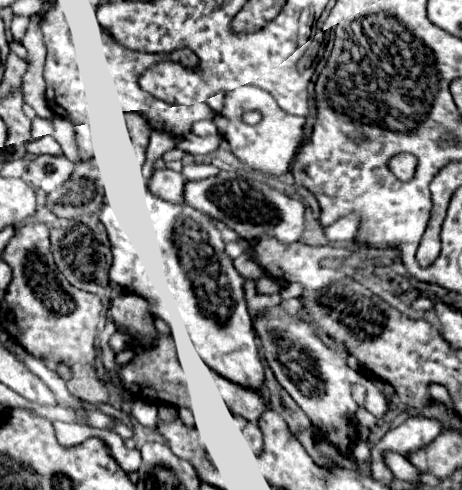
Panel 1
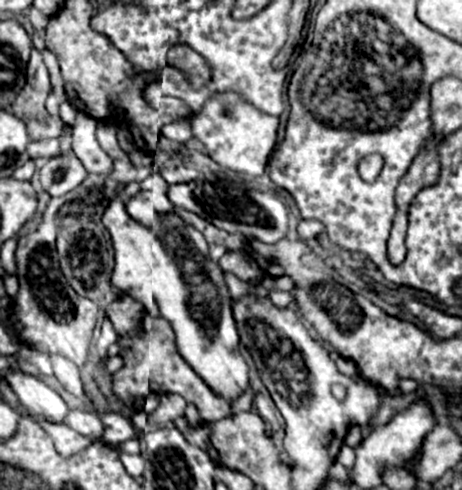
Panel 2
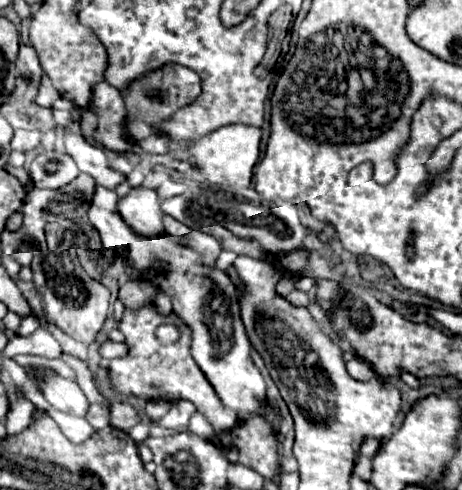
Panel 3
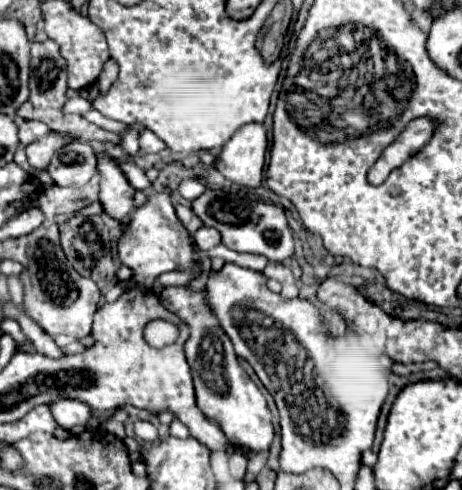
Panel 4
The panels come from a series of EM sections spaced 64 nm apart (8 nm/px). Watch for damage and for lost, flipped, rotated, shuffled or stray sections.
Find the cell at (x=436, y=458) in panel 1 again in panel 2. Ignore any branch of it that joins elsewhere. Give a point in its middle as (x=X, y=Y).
(x=444, y=448)

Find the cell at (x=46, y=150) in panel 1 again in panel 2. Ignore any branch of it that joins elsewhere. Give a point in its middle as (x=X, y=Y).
(x=44, y=149)

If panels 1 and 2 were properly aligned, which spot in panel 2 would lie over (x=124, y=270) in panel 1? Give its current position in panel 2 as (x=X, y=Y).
(x=124, y=279)

